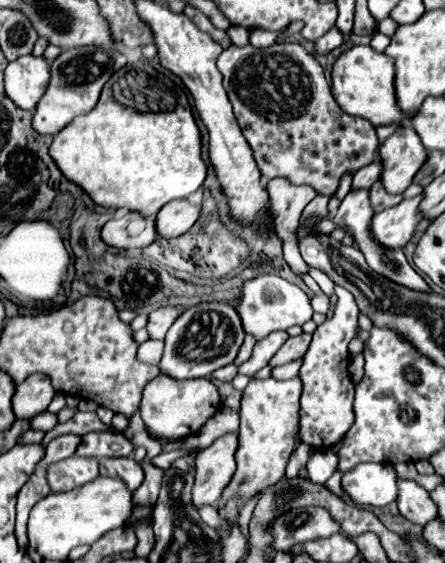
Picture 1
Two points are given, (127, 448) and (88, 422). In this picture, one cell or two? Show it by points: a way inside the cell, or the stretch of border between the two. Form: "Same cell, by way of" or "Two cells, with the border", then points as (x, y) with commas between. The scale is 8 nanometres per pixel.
Two cells, with the border (80, 438), (83, 437), (83, 435), (86, 435), (90, 432), (101, 432), (106, 430), (112, 433), (119, 432)

